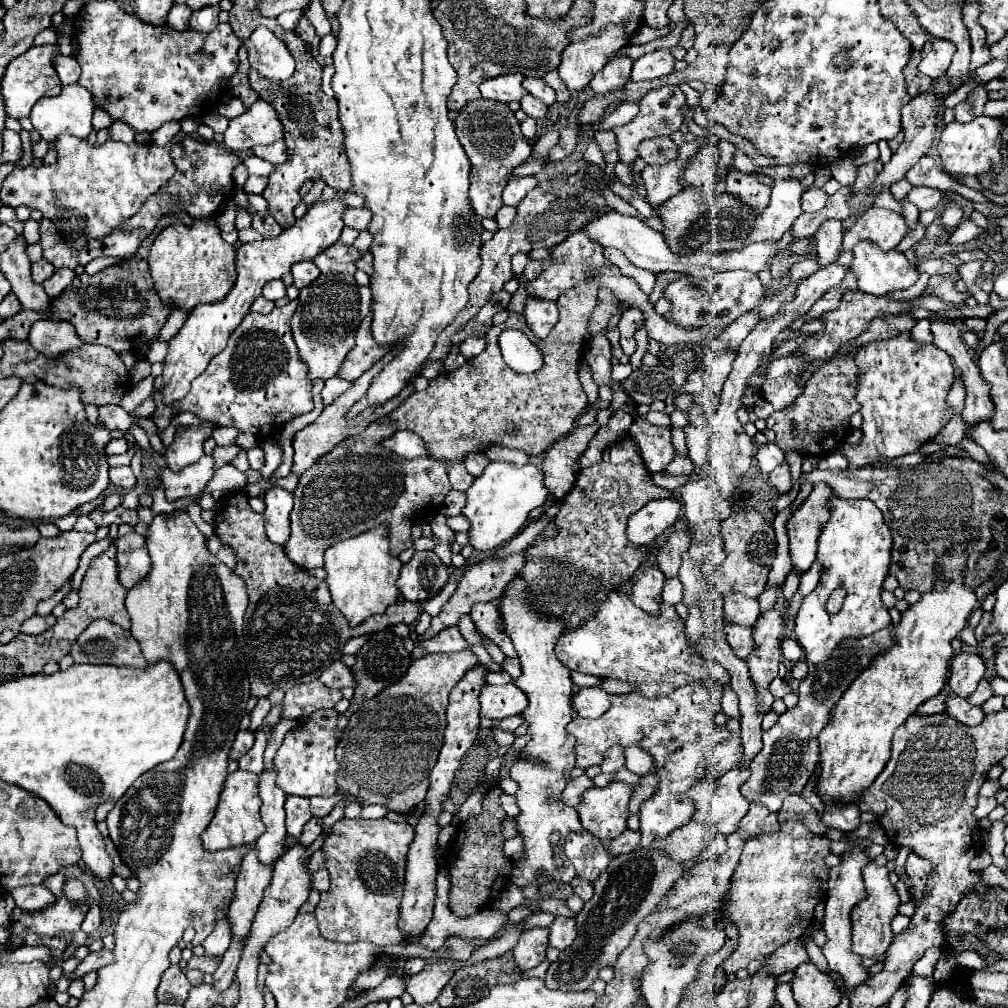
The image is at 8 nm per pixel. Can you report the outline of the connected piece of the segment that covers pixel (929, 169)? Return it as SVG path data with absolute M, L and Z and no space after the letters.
M923 156L907 174L905 178L913 184L913 186L931 186L931 188L939 188L943 192L957 192L969 200L975 200L975 202L983 202L987 200L981 192L961 184L959 180L955 180L953 176L945 174L943 170L937 170L937 162L931 158L931 156Z

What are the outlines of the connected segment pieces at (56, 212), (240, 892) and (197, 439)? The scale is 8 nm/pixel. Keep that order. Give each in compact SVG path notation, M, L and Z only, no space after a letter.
M63 136L57 138L57 150L59 154L55 164L15 168L3 182L1 202L11 208L27 206L29 210L39 210L45 218L49 218L55 224L65 244L73 250L83 250L89 240L97 240L111 234L117 226L121 226L141 208L147 196L155 194L175 174L175 164L171 160L169 150L153 142L123 144L119 140L109 138L103 144L89 144L83 138Z
M249 846L247 856L241 862L241 870L235 884L235 896L229 906L229 920L233 936L247 936L255 918L255 912L263 900L263 892L271 882L275 866L261 864L257 848Z
M201 418L199 426L183 426L177 434L173 444L165 452L165 460L171 470L181 470L189 464L195 464L201 458L201 448L207 436L213 434L217 426L209 420Z

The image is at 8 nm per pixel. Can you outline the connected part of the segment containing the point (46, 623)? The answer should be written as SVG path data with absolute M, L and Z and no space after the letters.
M31 616L29 620L23 622L21 626L21 634L41 634L45 630L49 630L55 624L55 618L49 616Z

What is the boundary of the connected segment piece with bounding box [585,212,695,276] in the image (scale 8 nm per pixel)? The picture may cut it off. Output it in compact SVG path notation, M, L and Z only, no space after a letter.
M619 212L613 214L605 214L605 218L597 218L597 222L589 222L589 226L585 228L585 232L595 238L597 242L601 242L601 246L609 246L609 248L617 248L621 250L631 264L635 264L637 268L645 268L651 270L653 274L661 274L661 272L685 272L685 274L693 274L695 276L695 264L691 262L691 256L677 256L671 252L671 248L667 246L663 234L655 232L653 228L649 228L645 222L641 222L639 218L633 216L623 216Z

